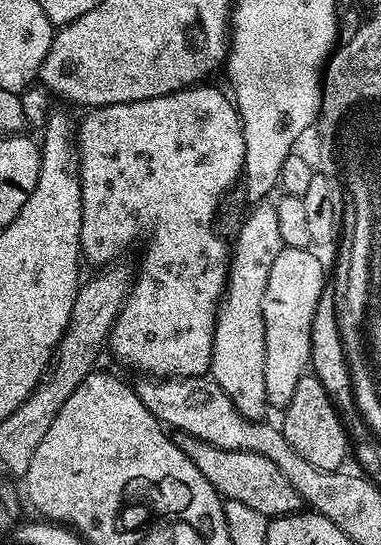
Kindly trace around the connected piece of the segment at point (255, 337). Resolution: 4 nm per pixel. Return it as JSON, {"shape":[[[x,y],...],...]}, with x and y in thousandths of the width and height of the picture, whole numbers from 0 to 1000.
{"shape":[[[688,367],[680,378],[667,378],[656,385],[656,394],[635,407],[635,417],[625,422],[614,444],[609,437],[609,457],[604,462],[604,497],[593,508],[593,538],[583,543],[583,560],[572,563],[572,583],[562,589],[562,629],[556,631],[556,661],[551,662],[549,692],[559,694],[567,705],[577,705],[577,712],[588,712],[588,719],[598,727],[598,734],[609,734],[609,741],[619,741],[619,749],[646,767],[688,771],[701,765],[703,739],[698,736],[698,714],[693,712],[693,580],[688,578],[688,560],[693,558],[693,536],[703,525],[703,499],[714,495],[714,484],[724,477],[724,470],[735,470],[743,459],[740,435],[735,433],[735,415],[724,411],[724,389],[717,376],[706,369]]]}

